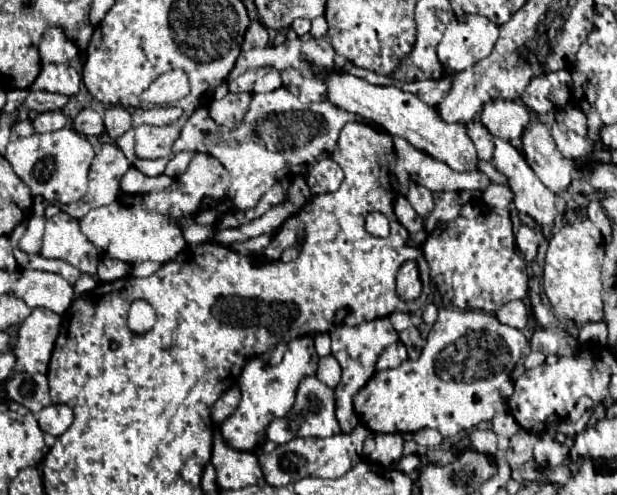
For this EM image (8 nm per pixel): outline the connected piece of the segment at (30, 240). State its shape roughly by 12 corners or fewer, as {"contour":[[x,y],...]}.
{"contour":[[35,199],[33,217],[19,249],[39,253],[45,227],[45,201]]}

